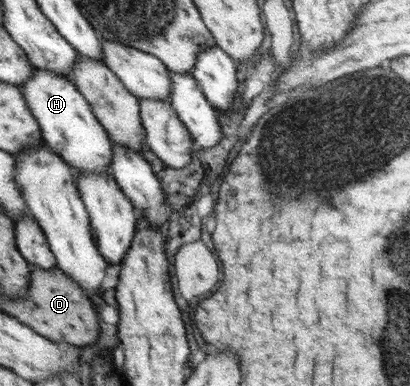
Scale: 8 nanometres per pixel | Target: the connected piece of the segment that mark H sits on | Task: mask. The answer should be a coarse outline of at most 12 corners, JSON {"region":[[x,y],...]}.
{"region":[[35,66],[20,85],[45,145],[111,173],[112,141],[77,85]]}

